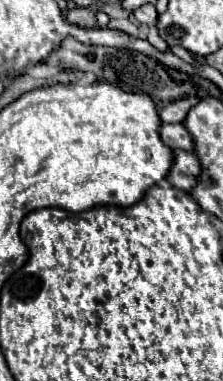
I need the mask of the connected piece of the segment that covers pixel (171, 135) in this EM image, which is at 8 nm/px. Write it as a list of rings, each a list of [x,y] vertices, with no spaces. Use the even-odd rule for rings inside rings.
[[[178,123],[178,125],[162,125],[160,127],[160,137],[172,149],[194,151],[194,139],[192,139],[192,135],[188,133],[188,129],[182,123]]]

